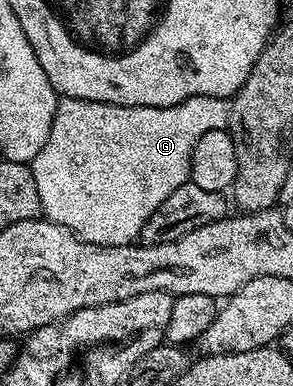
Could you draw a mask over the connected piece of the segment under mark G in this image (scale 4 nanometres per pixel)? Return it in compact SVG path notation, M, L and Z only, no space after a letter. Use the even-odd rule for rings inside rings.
M192 97L171 107L147 107L146 105L108 105L104 101L78 101L61 99L57 102L55 119L51 123L51 135L47 135L47 143L43 143L43 151L35 155L31 163L35 187L39 191L39 203L44 220L54 221L76 233L84 241L92 245L131 245L140 238L141 229L151 219L151 215L161 206L163 199L171 195L180 185L189 181L191 171L191 155L195 151L195 143L207 135L207 131L216 129L228 130L231 119L231 100L227 97Z

